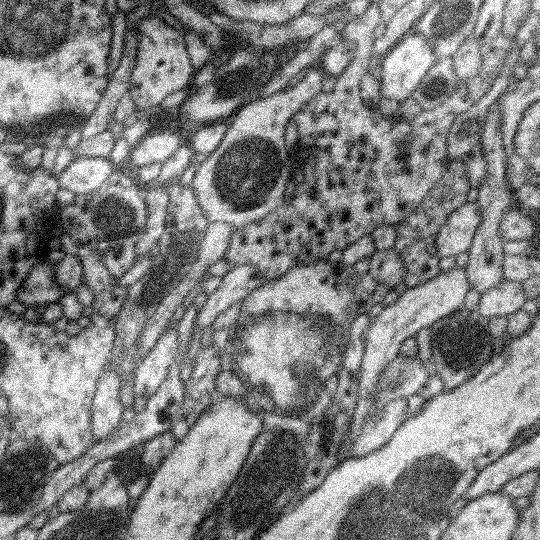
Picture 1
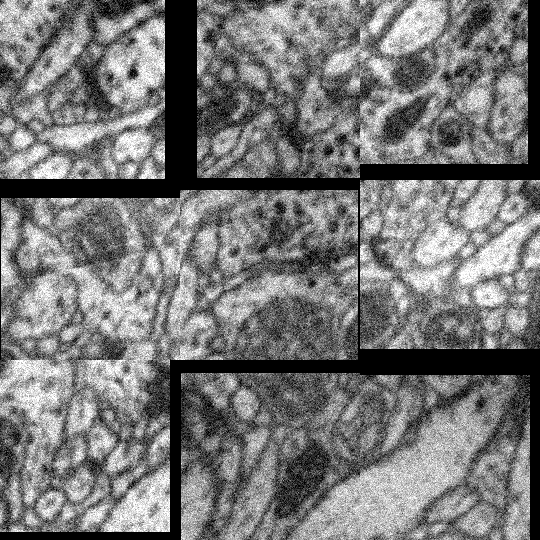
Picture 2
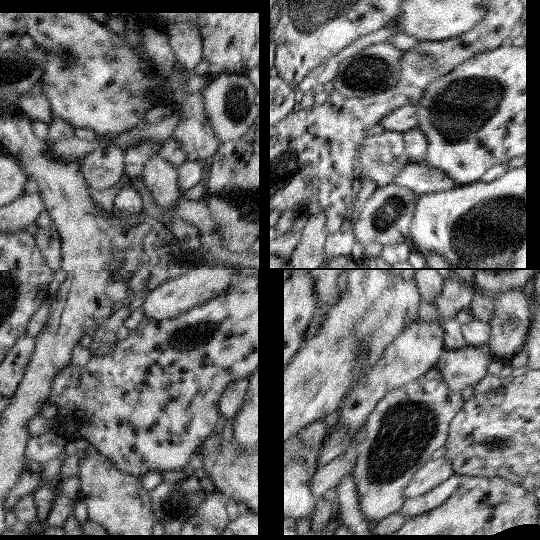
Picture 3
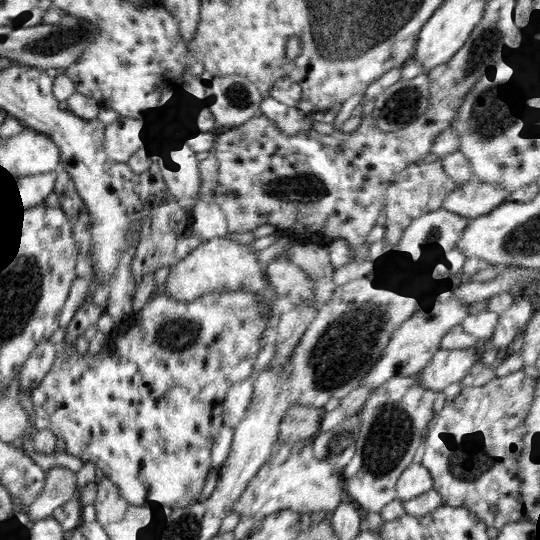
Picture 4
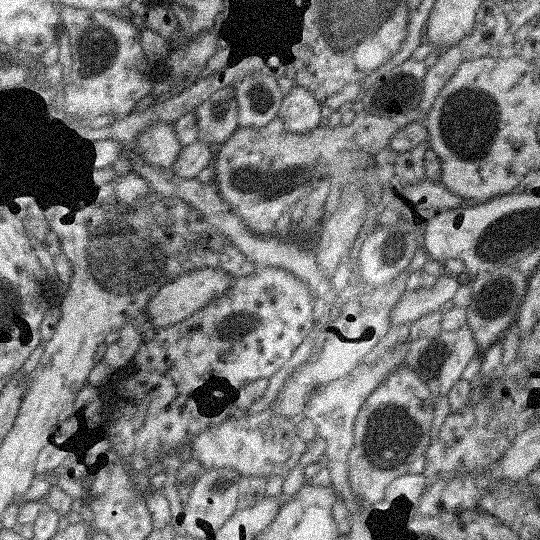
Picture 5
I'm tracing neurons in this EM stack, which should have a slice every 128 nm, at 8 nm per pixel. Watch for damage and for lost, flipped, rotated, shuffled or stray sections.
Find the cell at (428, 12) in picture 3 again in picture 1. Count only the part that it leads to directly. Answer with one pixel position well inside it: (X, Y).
(413, 58)

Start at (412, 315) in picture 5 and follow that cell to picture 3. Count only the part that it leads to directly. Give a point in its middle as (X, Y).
(456, 295)

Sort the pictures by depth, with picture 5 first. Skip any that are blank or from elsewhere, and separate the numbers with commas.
5, 3, 4, 2, 1

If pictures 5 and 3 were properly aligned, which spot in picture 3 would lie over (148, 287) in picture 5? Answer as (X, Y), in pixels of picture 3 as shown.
(130, 291)

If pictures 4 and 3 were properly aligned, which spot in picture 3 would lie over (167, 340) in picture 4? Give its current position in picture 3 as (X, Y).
(162, 339)

